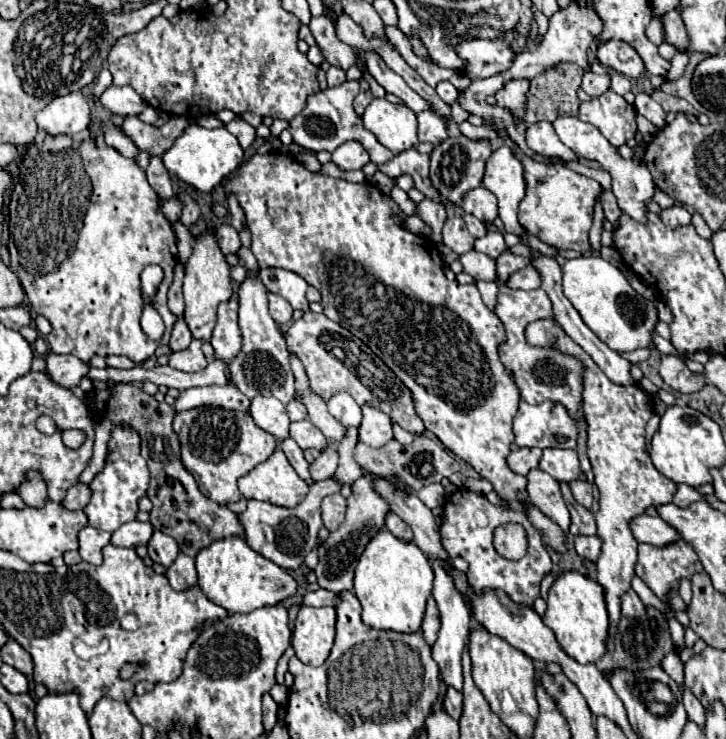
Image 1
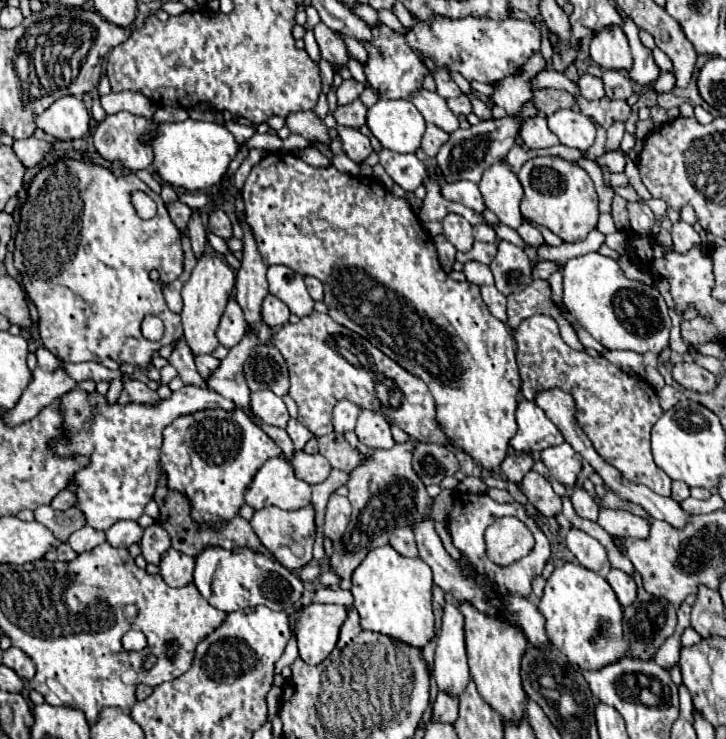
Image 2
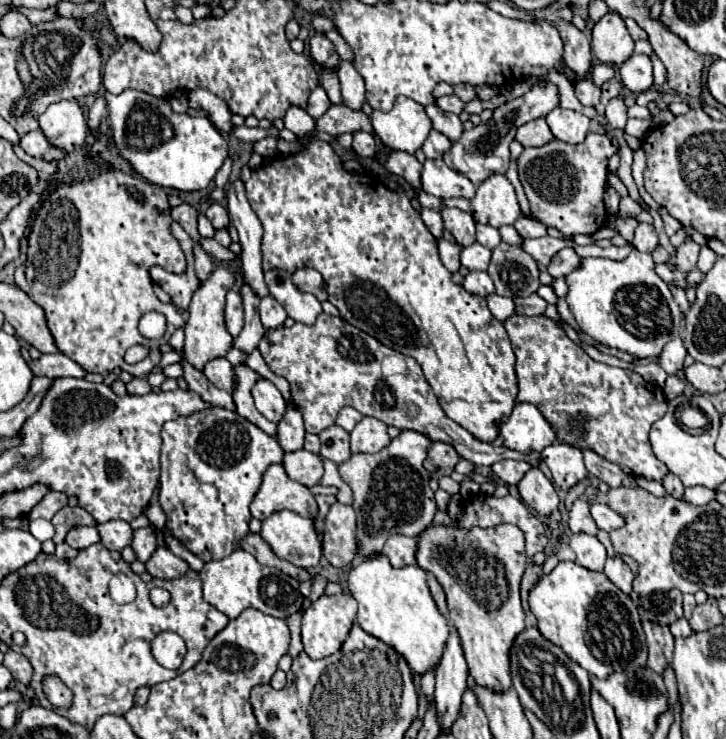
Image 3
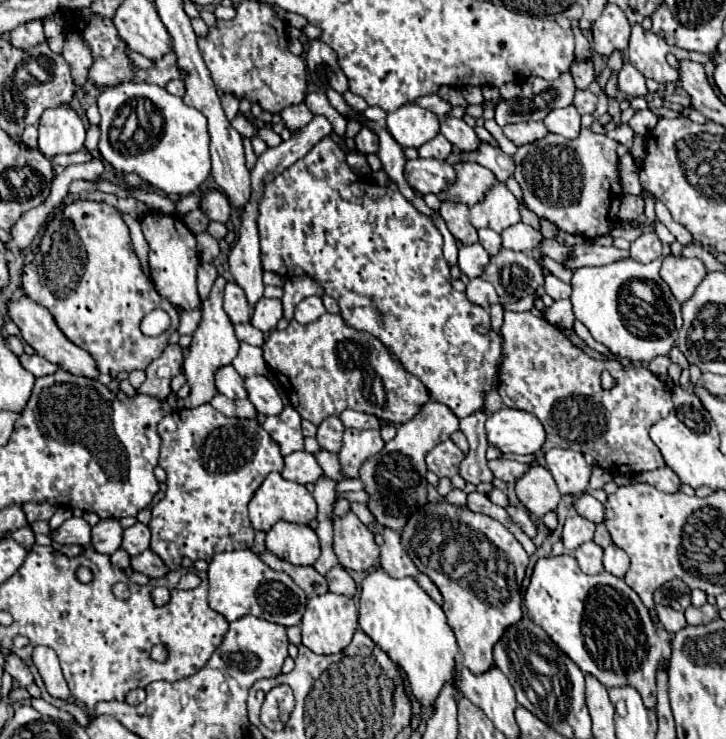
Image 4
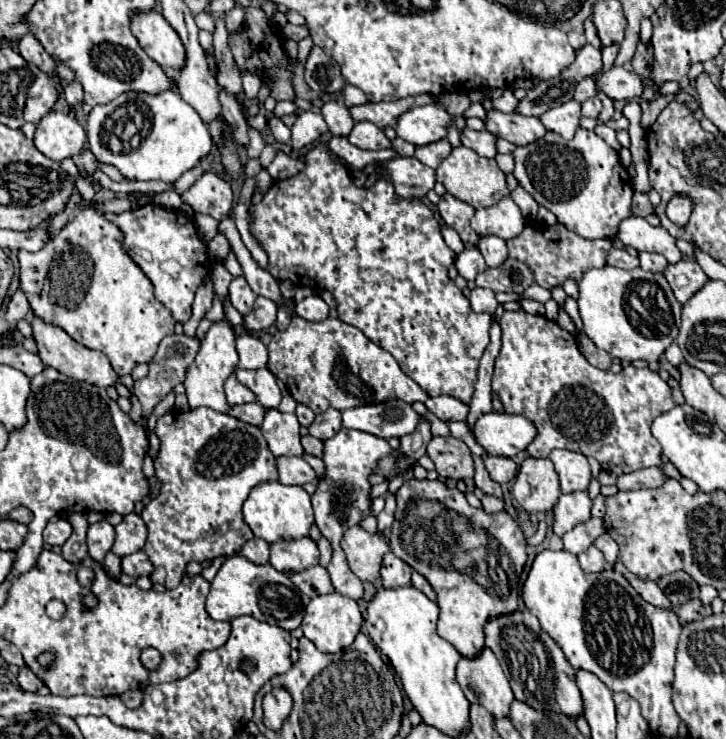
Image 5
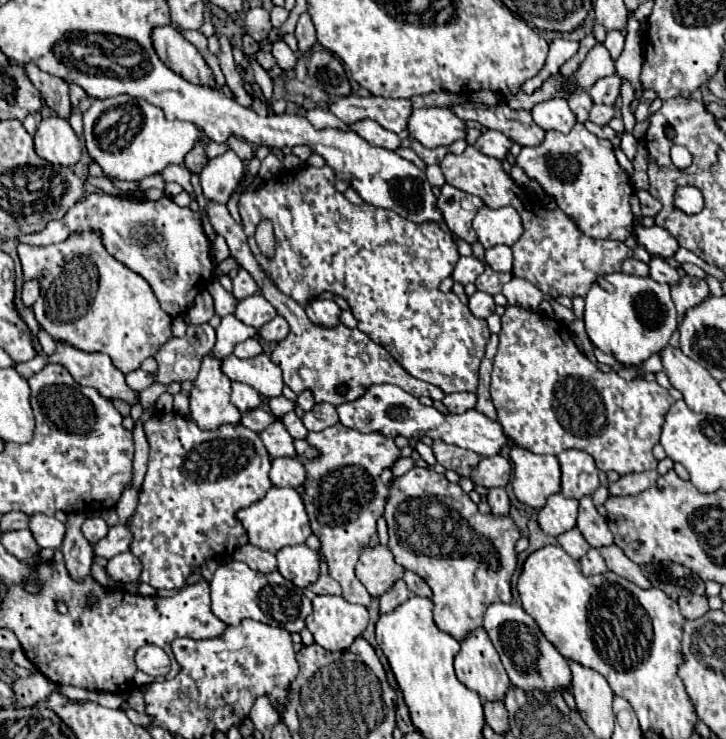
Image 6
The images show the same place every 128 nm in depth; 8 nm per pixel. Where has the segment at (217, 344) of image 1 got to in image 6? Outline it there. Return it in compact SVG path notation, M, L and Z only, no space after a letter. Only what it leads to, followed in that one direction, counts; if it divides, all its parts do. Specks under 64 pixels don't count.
M244 268L238 270L238 276L232 280L232 284L234 284L234 290L232 292L234 292L234 296L238 300L244 300L244 298L248 298L248 296L252 296L252 294L258 292L256 282L252 280L252 276Z

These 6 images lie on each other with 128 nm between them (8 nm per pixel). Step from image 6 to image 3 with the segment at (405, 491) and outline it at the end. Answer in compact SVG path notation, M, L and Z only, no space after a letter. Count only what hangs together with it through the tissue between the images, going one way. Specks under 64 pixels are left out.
M430 524L420 532L416 544L416 562L426 572L434 574L446 592L450 620L458 630L460 644L468 662L468 672L476 684L492 690L508 690L512 686L510 678L510 646L524 630L524 610L520 604L520 578L528 564L524 550L524 534L514 524L500 524L496 528L460 528Z

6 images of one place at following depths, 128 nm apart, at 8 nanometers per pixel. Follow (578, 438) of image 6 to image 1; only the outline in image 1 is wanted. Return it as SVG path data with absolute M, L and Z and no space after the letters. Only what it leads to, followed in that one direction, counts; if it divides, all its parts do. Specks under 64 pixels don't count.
M536 320L536 322L528 324L526 340L532 346L542 346L542 348L554 346L556 350L576 356L582 362L582 372L584 372L584 376L582 376L582 384L584 384L582 410L584 410L584 418L588 424L588 456L590 456L592 470L596 476L596 486L600 490L600 512L596 514L596 526L598 526L598 536L602 540L602 556L596 562L596 580L604 586L604 592L606 592L606 604L608 604L608 614L610 614L610 636L614 636L616 624L620 620L620 596L630 588L630 580L634 576L634 566L636 566L638 542L634 540L628 522L632 518L644 514L644 510L652 504L672 502L672 496L676 492L676 484L654 468L650 454L648 454L646 422L654 416L654 404L652 404L652 398L646 392L642 392L642 388L638 384L628 384L628 386L612 384L612 380L608 380L608 376L604 376L604 372L600 372L596 362L576 342L572 342L572 338L560 328L560 324L556 324L556 320Z

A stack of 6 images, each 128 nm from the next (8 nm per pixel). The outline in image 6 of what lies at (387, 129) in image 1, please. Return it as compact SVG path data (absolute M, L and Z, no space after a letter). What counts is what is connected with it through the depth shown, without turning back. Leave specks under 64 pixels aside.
M420 108L414 110L408 122L410 136L426 148L450 146L466 138L466 124L448 108Z

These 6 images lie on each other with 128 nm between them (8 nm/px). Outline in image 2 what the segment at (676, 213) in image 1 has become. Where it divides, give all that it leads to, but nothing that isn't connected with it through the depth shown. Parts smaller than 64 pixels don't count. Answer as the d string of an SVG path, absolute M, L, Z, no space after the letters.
M682 220L678 224L674 224L674 228L672 228L672 242L674 242L676 252L688 252L688 248L702 244L702 240L694 232L694 228Z

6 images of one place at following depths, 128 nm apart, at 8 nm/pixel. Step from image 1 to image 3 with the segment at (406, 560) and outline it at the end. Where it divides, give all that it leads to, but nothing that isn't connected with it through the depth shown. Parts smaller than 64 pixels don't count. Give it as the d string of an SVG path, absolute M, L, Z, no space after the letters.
M386 556L362 562L350 572L348 588L358 602L358 624L370 636L392 646L414 674L424 676L440 664L450 624L436 608L426 584L426 572L418 566L392 568Z

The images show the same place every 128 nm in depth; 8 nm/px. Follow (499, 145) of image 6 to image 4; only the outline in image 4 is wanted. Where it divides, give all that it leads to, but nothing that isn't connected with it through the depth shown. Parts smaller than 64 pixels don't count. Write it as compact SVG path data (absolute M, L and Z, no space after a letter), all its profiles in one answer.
M444 118L440 134L444 134L456 148L464 152L476 152L480 146L480 138L476 136L474 128L470 128L462 118Z

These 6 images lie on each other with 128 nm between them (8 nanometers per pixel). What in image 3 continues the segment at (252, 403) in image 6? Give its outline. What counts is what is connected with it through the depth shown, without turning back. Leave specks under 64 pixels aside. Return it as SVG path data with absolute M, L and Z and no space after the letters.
M214 358L206 364L204 376L220 390L232 392L232 384L236 384L236 372L232 372L232 364L226 358Z

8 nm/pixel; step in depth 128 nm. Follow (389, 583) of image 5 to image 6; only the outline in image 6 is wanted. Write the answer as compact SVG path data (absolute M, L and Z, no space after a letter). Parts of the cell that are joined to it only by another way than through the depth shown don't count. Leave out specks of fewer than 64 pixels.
M404 580L394 582L392 590L386 592L386 594L380 598L380 614L384 614L384 612L392 612L392 610L394 610L396 606L400 606L408 596L410 596L410 592L408 592Z

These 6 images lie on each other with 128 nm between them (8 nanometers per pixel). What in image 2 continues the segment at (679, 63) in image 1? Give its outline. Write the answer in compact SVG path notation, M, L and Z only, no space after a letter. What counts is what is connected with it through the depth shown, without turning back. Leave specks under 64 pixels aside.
M666 72L662 74L656 82L654 82L654 90L656 94L662 94L662 92L670 92L674 88L674 74L672 72Z

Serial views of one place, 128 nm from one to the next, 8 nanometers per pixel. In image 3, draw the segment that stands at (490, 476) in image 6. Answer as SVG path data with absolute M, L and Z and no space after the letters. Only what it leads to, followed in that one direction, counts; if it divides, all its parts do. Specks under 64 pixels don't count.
M500 460L500 462L492 464L490 468L498 480L502 480L506 484L518 484L532 466L524 460Z

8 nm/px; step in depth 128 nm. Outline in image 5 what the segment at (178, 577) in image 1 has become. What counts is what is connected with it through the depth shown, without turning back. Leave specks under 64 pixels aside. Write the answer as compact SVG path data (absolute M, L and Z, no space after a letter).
M144 550L140 552L132 552L128 556L122 556L120 558L120 566L122 566L122 572L128 574L130 578L140 578L140 576L150 576L152 572L152 564L146 556Z

